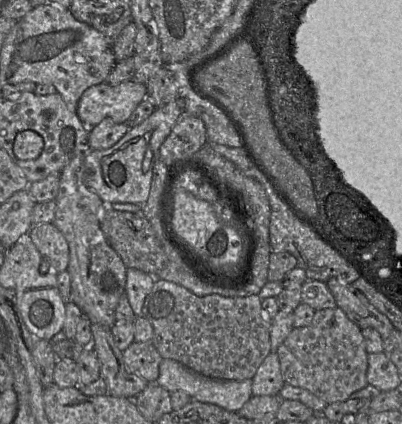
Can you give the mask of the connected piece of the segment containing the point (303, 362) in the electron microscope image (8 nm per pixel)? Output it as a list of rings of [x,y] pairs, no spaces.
[[[338,307],[315,310],[311,323],[294,327],[277,355],[285,383],[304,388],[327,404],[344,402],[368,384],[368,353],[362,329]]]

